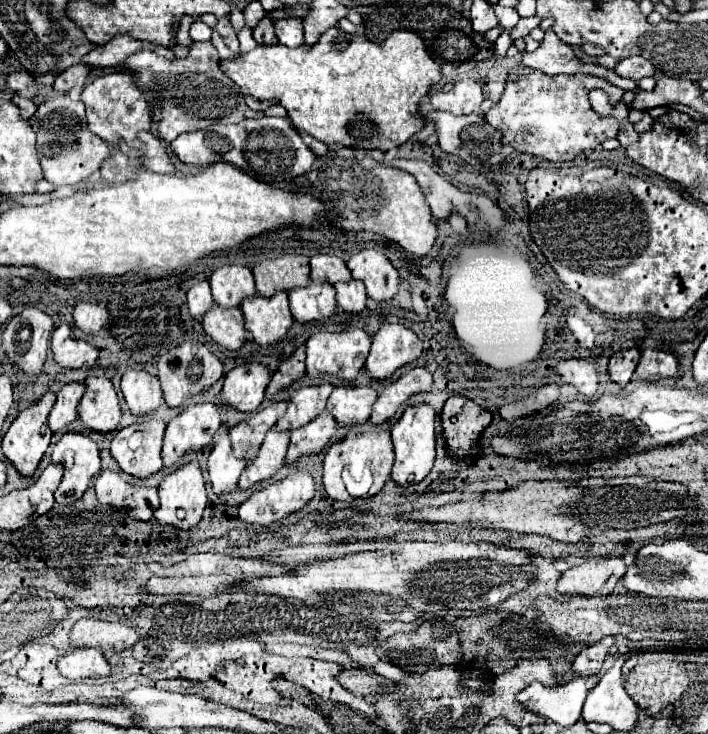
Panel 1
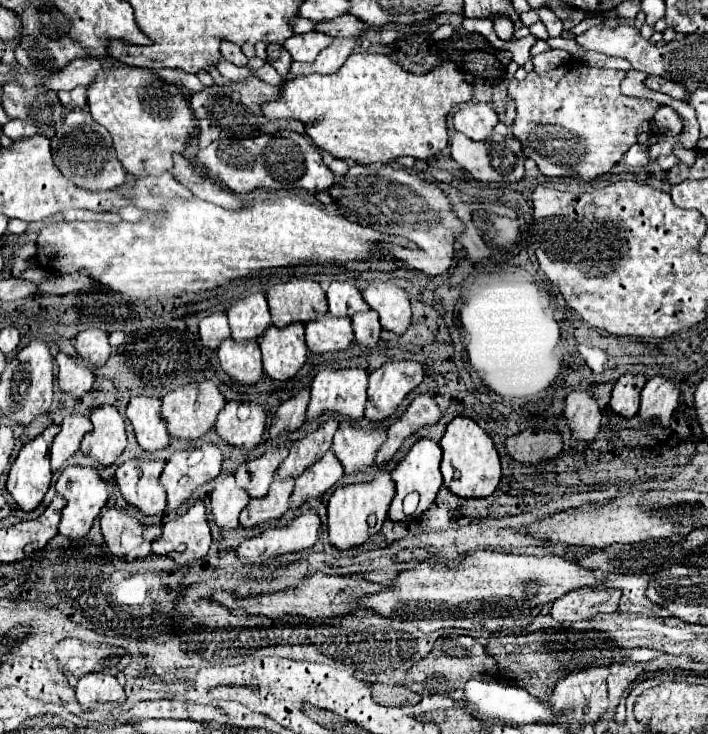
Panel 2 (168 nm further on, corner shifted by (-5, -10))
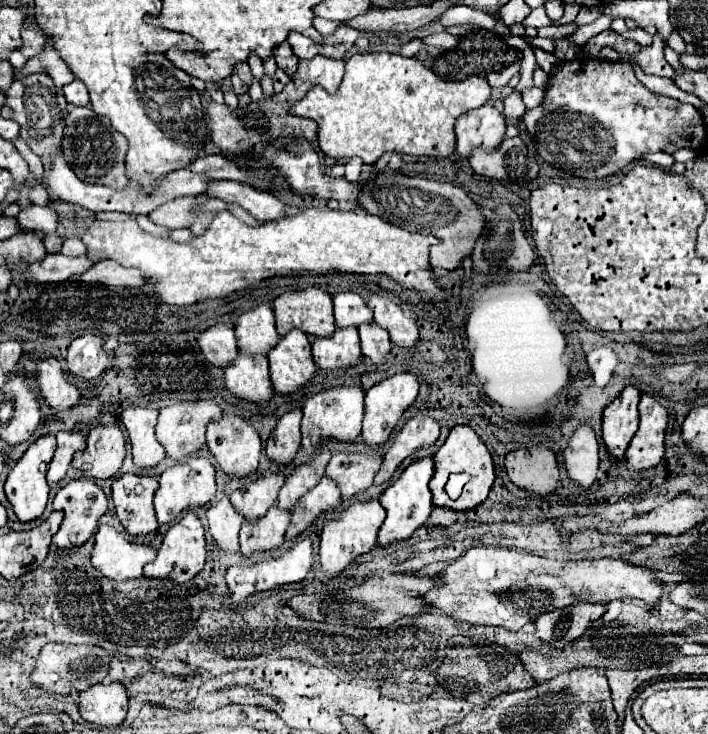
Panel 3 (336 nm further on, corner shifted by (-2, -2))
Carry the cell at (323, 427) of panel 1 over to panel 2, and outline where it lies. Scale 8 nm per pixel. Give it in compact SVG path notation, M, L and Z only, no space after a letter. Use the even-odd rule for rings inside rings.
M328 450L316 464L310 464L296 480L292 492L292 508L302 506L308 498L322 496L324 492L336 488L342 482L342 464L338 462L336 454Z

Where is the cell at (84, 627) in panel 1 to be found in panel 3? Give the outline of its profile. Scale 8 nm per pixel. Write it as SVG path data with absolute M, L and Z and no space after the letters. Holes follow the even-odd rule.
M45 644L39 652L37 666L31 672L31 684L47 692L61 696L71 694L71 690L83 692L89 686L101 682L109 672L109 654L97 646L75 646L75 644Z

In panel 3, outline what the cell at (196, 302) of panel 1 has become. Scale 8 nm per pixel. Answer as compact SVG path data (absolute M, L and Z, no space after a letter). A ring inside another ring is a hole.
M223 324L211 326L209 330L201 332L199 346L201 346L205 358L219 368L227 368L227 364L233 364L237 358L237 352L239 352L233 328L227 328Z

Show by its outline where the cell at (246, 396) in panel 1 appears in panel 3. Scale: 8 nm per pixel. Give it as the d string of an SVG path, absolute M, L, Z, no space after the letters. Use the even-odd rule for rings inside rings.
M223 414L219 422L209 424L207 448L231 478L245 478L257 470L261 440L253 426L239 416Z

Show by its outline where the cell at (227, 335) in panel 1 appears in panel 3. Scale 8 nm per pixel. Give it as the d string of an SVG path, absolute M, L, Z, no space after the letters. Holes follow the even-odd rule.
M239 352L239 358L231 366L227 366L227 370L225 370L225 388L237 398L241 398L245 402L253 402L259 408L265 408L273 396L267 358L265 356L243 356Z

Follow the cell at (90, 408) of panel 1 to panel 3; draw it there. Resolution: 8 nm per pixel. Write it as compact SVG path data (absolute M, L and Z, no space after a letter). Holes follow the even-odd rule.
M117 424L97 426L87 436L87 448L83 452L83 476L85 478L117 478L125 458L125 440Z

